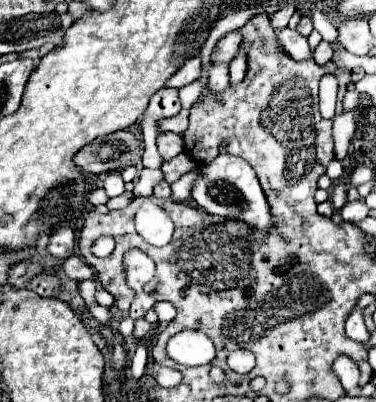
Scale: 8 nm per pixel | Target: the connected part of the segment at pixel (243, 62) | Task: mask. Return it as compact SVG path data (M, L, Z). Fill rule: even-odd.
M239 51L235 55L235 59L229 63L229 67L231 67L231 85L241 83L241 79L247 73L247 55L245 55L245 51Z

